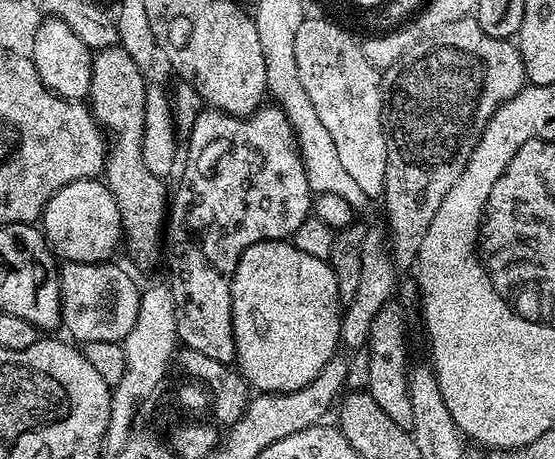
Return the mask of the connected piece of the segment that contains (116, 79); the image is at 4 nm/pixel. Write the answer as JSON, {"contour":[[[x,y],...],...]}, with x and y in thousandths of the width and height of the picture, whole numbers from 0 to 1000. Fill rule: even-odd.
{"contour":[[[218,100],[187,105],[168,115],[169,150],[162,181],[159,233],[169,246],[171,261],[182,266],[195,281],[202,303],[195,314],[195,338],[187,368],[187,399],[191,410],[209,431],[209,458],[216,458],[220,477],[220,514],[223,540],[234,556],[234,566],[249,584],[277,584],[285,564],[295,558],[295,490],[303,479],[303,410],[295,403],[294,386],[274,379],[267,362],[259,362],[256,342],[256,294],[259,292],[259,222],[267,176],[256,166],[245,135],[225,113]]]}

